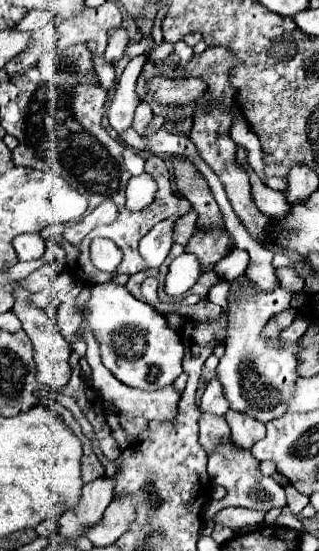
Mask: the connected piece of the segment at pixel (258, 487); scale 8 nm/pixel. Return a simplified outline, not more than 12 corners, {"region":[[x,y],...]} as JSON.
{"region":[[230,438],[208,454],[212,484],[228,494],[210,501],[211,520],[228,506],[286,506],[284,488],[260,472],[250,450]]}

